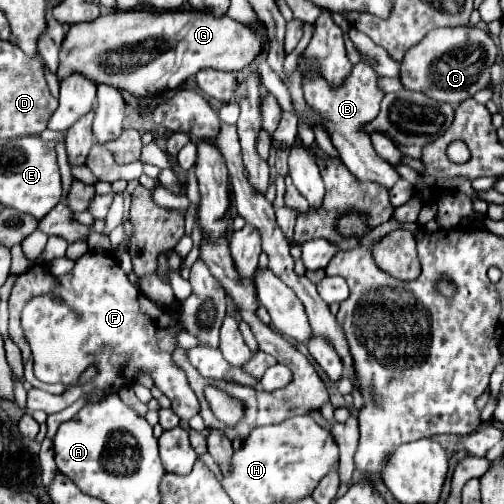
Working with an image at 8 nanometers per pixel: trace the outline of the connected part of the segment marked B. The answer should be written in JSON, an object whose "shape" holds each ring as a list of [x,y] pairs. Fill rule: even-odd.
{"shape":[[[360,61],[354,65],[352,75],[346,79],[344,87],[340,87],[340,89],[328,87],[328,83],[318,77],[302,81],[302,89],[304,89],[304,99],[308,101],[308,105],[314,111],[318,111],[320,115],[324,115],[324,125],[328,127],[332,145],[338,149],[342,163],[352,171],[352,175],[356,179],[360,179],[362,183],[372,181],[372,183],[380,183],[382,187],[392,189],[394,183],[400,179],[398,171],[388,161],[384,161],[382,157],[376,155],[376,151],[370,143],[370,137],[360,131],[360,127],[364,123],[372,121],[380,111],[384,91],[378,87],[378,79],[380,79],[380,75],[376,75],[376,69],[370,63]]]}

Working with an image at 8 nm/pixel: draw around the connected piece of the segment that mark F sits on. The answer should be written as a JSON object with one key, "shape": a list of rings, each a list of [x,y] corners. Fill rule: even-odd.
{"shape":[[[96,251],[84,253],[76,261],[74,269],[62,277],[56,277],[56,281],[58,281],[58,285],[52,291],[48,291],[40,297],[32,297],[22,311],[22,331],[24,331],[24,337],[32,351],[34,375],[40,381],[48,384],[78,385],[80,373],[90,363],[98,365],[100,375],[96,381],[90,381],[84,387],[70,387],[64,395],[52,395],[52,393],[32,387],[28,391],[28,411],[30,413],[38,411],[38,409],[48,415],[58,413],[58,411],[70,407],[82,395],[88,397],[88,403],[100,403],[100,399],[104,399],[104,395],[108,395],[108,393],[116,395],[122,387],[130,385],[138,375],[144,375],[144,373],[150,375],[154,385],[172,401],[172,407],[180,419],[190,419],[192,415],[198,413],[200,405],[186,379],[186,373],[172,359],[172,353],[178,347],[176,335],[180,331],[184,331],[184,325],[180,323],[180,319],[182,319],[180,309],[166,311],[166,309],[154,305],[136,285],[130,283],[128,275],[122,271],[122,267],[114,259],[114,255],[106,255],[106,253],[96,253]]]}

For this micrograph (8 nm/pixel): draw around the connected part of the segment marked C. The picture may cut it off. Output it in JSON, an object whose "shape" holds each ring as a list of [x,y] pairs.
{"shape":[[[470,25],[434,29],[404,55],[400,81],[404,89],[420,91],[440,103],[450,103],[456,107],[490,85],[490,67],[498,57],[500,49],[488,31]]]}

